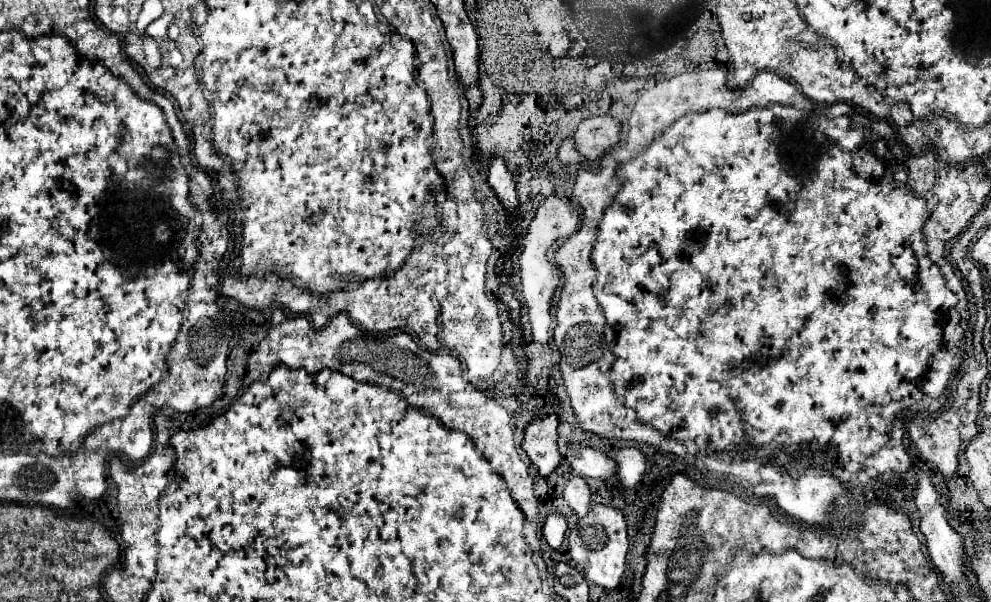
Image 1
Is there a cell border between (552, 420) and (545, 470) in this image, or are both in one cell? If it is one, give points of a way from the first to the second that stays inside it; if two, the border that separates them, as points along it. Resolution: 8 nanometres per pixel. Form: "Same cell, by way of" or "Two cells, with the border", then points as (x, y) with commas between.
Same cell, by way of (547, 463)

